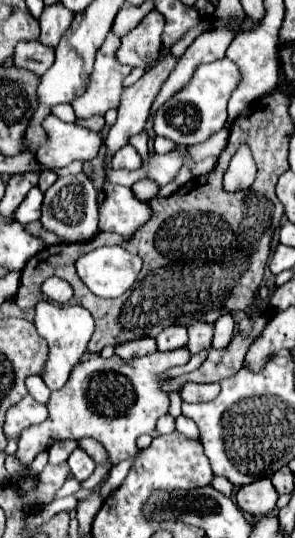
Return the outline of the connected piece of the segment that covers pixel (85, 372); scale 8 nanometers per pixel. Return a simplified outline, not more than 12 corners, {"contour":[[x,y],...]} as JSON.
{"contour":[[190,350],[94,356],[22,432],[28,466],[58,440],[98,440],[112,464],[160,436],[156,376]]}

